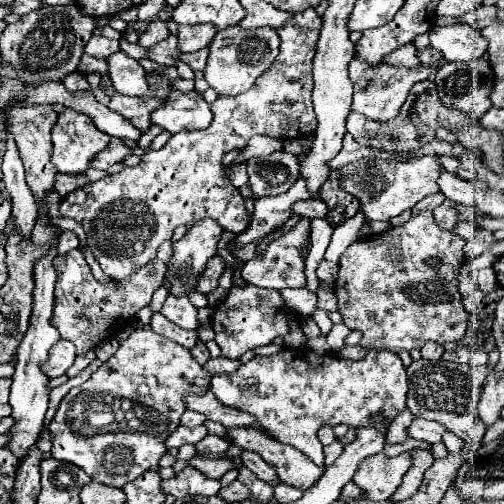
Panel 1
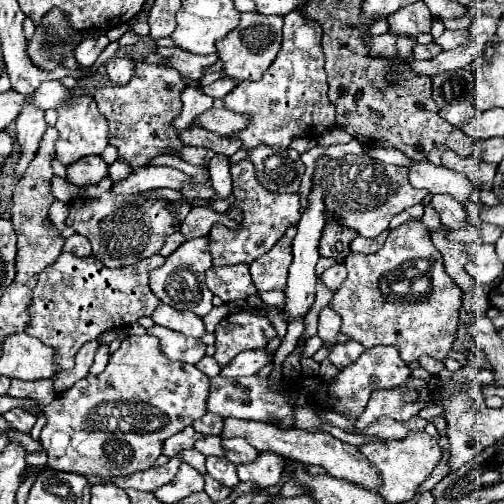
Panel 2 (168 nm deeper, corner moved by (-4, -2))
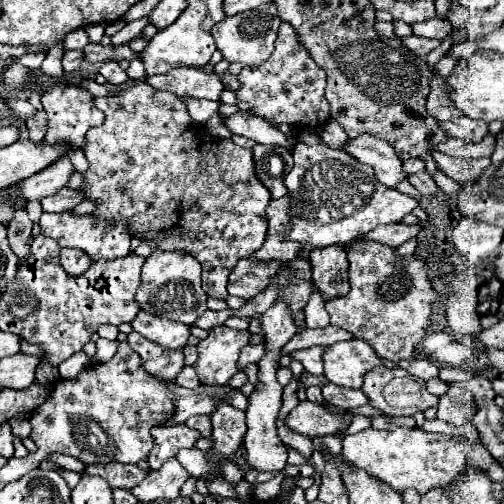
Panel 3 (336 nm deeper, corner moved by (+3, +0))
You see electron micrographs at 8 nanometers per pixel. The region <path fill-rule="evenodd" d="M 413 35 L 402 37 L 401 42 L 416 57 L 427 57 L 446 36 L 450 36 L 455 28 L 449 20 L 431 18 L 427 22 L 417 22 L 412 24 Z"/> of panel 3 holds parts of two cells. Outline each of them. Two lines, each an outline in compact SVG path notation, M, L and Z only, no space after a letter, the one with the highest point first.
M431 18L427 22L417 22L412 24L413 35L423 38L431 38L436 40L444 40L446 36L450 36L455 28L452 27L449 20L441 20L440 18Z
M410 35L401 38L402 44L408 48L416 57L427 57L437 46L440 46L441 40L423 38L416 35Z

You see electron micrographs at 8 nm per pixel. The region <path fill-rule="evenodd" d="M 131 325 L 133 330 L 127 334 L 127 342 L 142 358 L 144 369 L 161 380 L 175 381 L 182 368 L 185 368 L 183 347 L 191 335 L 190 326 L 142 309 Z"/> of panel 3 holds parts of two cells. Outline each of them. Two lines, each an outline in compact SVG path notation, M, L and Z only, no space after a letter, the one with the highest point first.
M140 310L132 320L132 329L169 349L181 348L186 345L191 335L190 326L176 322L170 318Z
M134 329L127 334L127 342L142 358L144 369L161 380L175 381L182 368L185 368L183 347L169 349L148 340Z

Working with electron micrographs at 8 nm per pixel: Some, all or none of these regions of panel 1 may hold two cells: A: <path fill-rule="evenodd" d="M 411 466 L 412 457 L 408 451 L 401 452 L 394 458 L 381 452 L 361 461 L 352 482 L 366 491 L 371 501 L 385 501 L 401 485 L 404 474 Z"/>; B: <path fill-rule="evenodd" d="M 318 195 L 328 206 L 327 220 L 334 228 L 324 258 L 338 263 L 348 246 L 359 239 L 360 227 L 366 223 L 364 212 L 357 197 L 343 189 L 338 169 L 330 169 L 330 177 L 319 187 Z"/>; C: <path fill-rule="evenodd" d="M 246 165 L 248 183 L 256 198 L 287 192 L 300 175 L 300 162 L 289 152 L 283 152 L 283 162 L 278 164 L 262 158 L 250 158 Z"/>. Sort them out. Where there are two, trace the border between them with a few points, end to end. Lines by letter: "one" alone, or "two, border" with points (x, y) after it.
A: one
B: two, border (360, 209), (351, 217), (345, 218), (333, 227)
C: one

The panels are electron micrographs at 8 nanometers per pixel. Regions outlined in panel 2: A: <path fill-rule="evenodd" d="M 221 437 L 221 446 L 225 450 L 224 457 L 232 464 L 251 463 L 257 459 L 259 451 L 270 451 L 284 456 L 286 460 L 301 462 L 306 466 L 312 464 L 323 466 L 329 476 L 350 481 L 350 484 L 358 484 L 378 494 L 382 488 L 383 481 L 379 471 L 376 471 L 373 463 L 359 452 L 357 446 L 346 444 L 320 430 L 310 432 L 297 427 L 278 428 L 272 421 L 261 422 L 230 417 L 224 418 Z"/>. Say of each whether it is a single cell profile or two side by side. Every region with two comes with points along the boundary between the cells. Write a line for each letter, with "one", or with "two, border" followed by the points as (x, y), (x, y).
A: two, border (222, 438), (230, 436), (245, 438), (258, 451)

